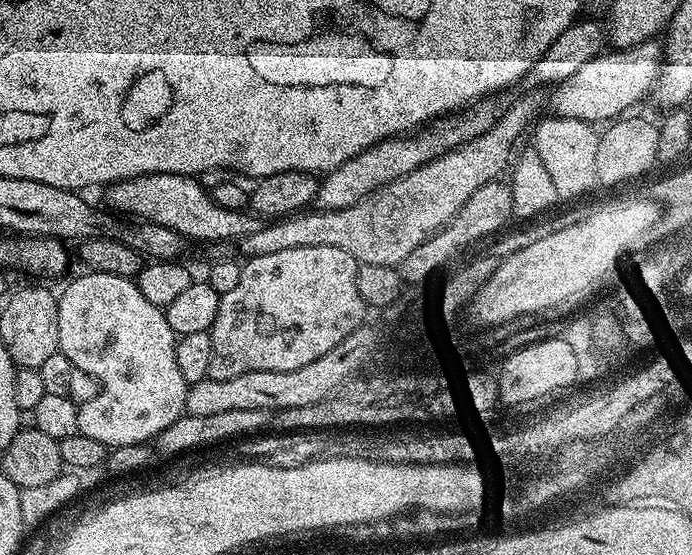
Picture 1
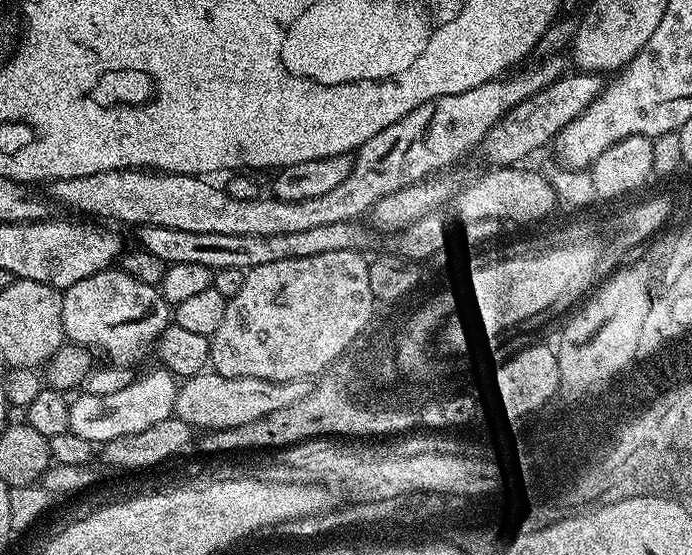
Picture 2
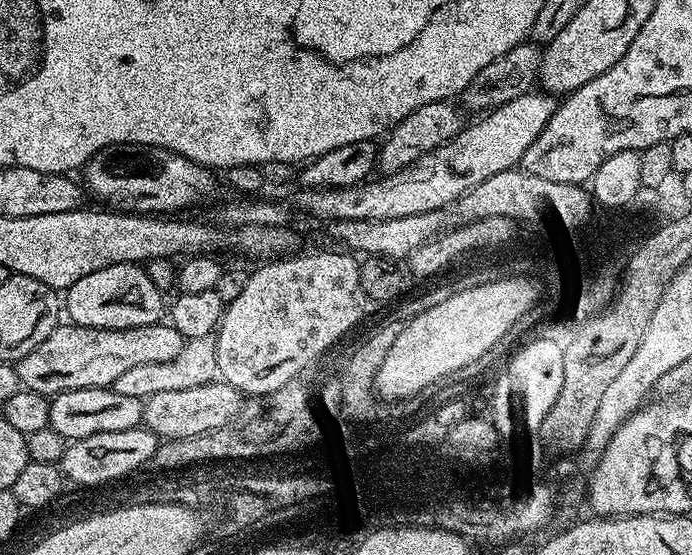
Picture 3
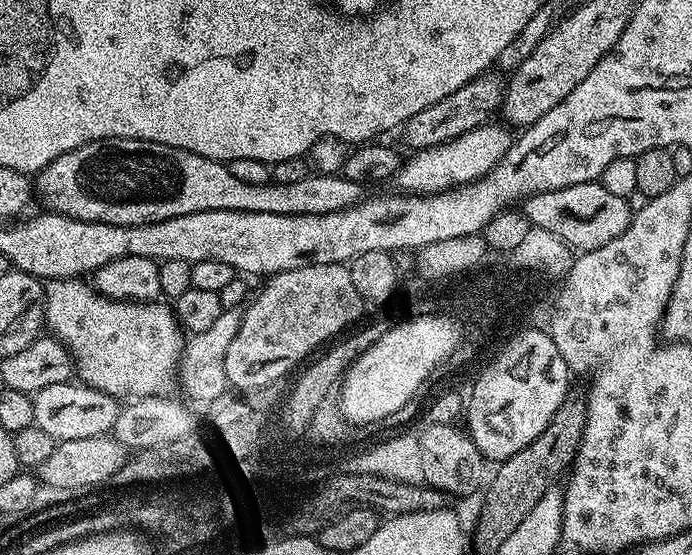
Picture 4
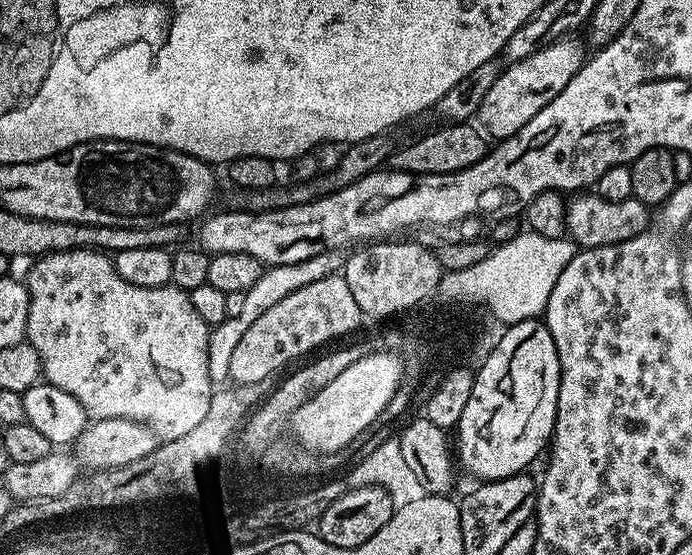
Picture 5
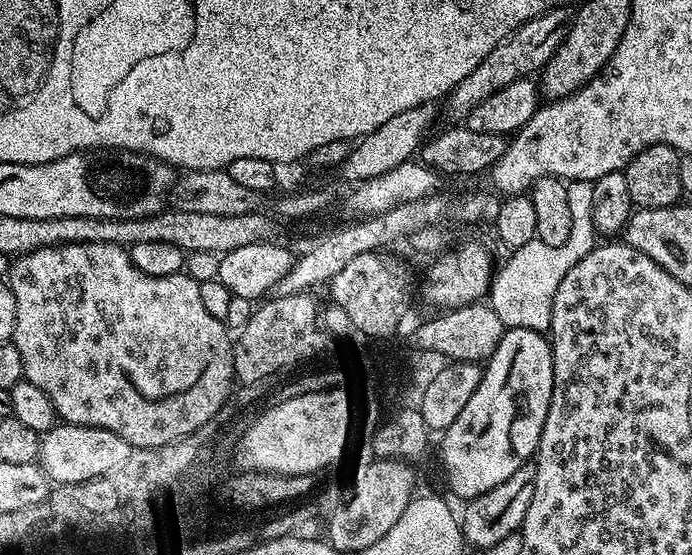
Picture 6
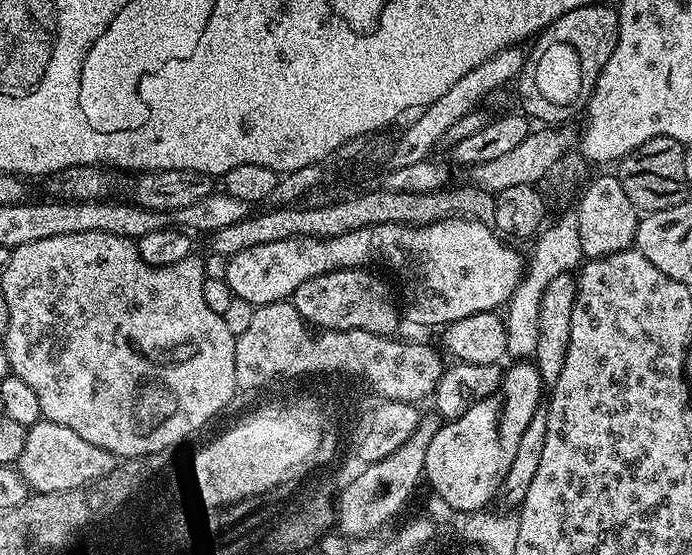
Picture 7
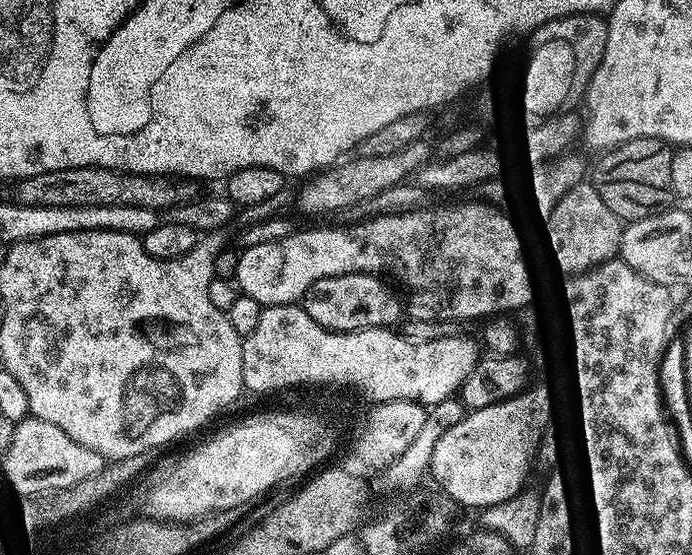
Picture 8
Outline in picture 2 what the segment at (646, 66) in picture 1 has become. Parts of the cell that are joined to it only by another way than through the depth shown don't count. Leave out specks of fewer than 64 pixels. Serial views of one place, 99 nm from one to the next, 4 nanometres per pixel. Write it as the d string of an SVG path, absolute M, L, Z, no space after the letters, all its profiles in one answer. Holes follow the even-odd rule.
M573 71L565 74L559 80L538 90L530 98L518 102L512 110L502 117L494 127L486 134L481 141L478 152L485 156L492 166L516 166L527 158L531 152L539 150L543 144L548 145L555 141L556 135L578 116L590 102L598 95L602 87L602 80L599 75L591 72Z

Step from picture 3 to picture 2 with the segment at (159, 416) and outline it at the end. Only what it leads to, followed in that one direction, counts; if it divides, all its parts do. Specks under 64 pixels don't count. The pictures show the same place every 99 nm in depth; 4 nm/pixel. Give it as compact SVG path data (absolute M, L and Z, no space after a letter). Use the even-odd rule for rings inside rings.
M205 370L197 376L187 377L179 385L174 416L189 424L193 430L220 432L223 428L258 422L258 418L266 418L266 414L274 414L274 410L290 406L298 402L298 398L306 398L309 387L308 380L266 382L262 378L226 378L217 372Z

